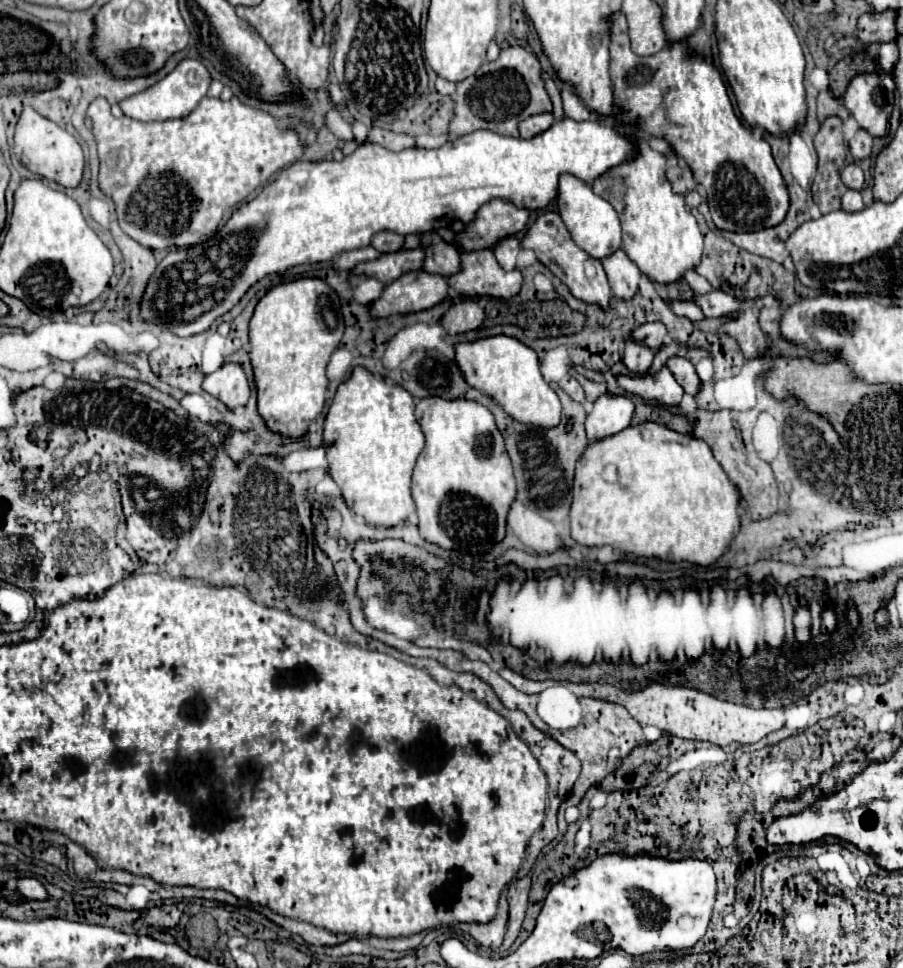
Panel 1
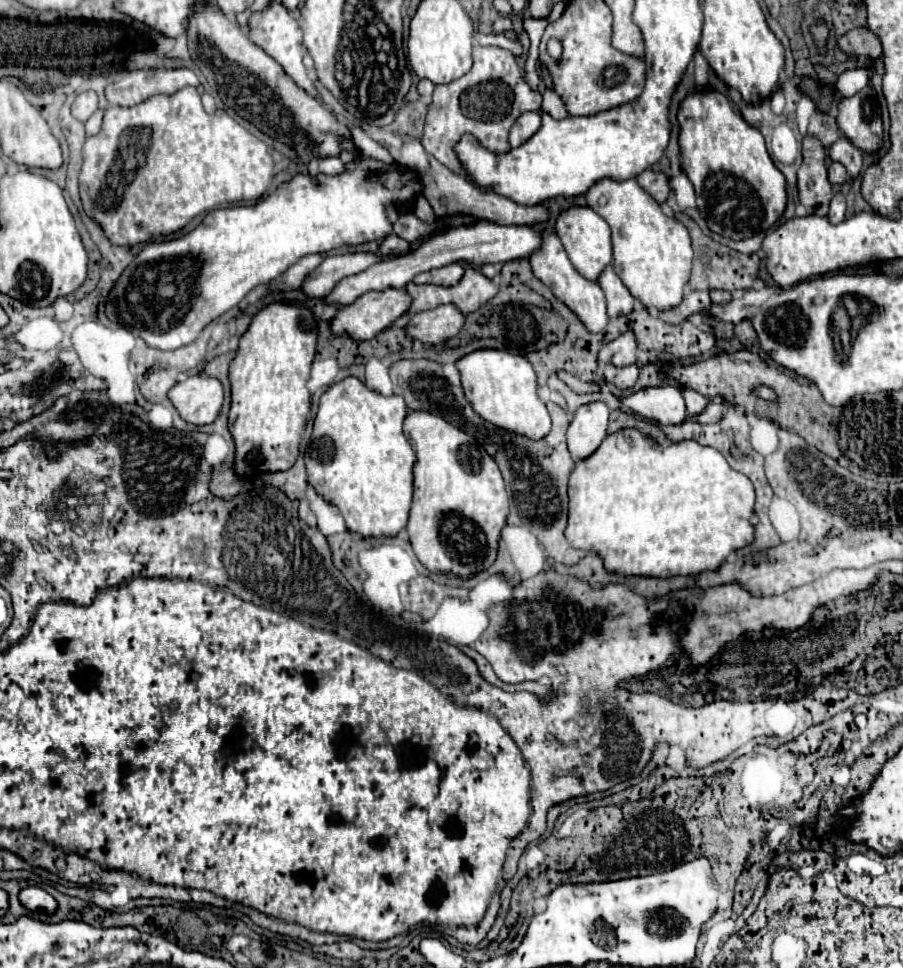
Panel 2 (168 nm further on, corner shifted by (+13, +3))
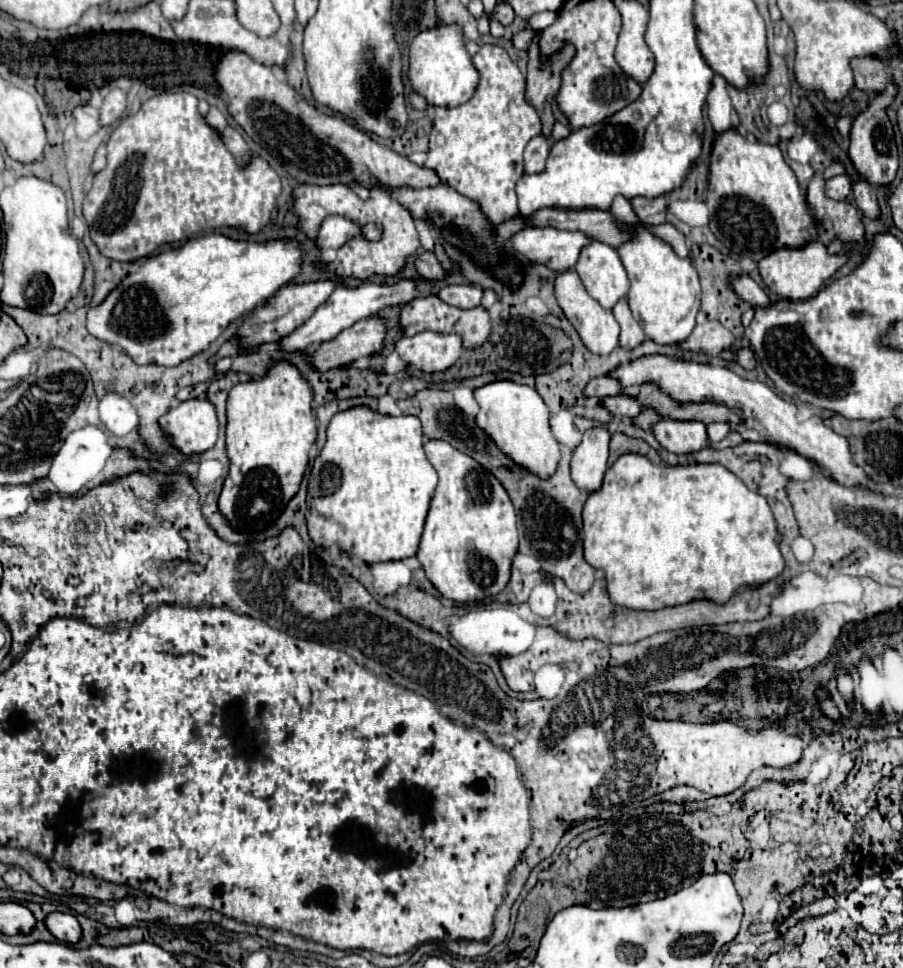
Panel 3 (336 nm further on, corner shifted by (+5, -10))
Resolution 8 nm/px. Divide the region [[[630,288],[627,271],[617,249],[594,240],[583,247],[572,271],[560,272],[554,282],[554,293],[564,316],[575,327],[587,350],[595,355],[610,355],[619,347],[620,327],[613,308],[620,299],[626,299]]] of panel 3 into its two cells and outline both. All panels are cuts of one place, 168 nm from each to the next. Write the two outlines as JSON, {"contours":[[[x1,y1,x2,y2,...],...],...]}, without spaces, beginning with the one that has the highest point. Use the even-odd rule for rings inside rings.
{"contours":[[[594,240,583,247,574,269,589,296,605,310,613,311,620,299,626,299,630,288,627,271,617,249]],[[576,271,558,273,554,282,554,293,557,303,564,312,564,316,575,327,587,350,590,350,595,355,606,356,619,347,620,327,614,318,613,311,605,310,599,302,589,296]]]}

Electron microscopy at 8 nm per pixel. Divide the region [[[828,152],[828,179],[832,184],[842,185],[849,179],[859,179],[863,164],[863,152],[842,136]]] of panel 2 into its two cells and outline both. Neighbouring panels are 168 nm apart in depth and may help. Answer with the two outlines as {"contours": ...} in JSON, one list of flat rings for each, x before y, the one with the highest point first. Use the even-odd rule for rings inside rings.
{"contours":[[[842,136,827,149,829,162,838,162,847,170,849,179,859,179,863,164,863,152]],[[838,162,828,163,828,179,832,184,842,185,849,181,849,176,845,167]]]}

